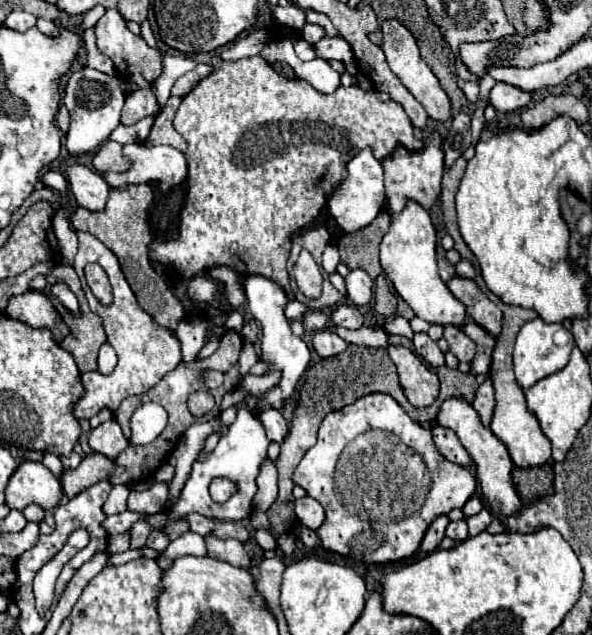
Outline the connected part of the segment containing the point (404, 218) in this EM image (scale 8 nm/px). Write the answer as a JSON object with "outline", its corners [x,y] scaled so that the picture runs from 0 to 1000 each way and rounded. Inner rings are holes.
{"outline":[[[686,315],[679,334],[659,334],[659,343],[659,362],[642,384],[642,416],[652,435],[662,441],[669,460],[713,504],[743,513],[777,513],[787,501],[787,485],[743,441],[736,416],[736,362],[730,356],[726,337],[706,318]]]}

